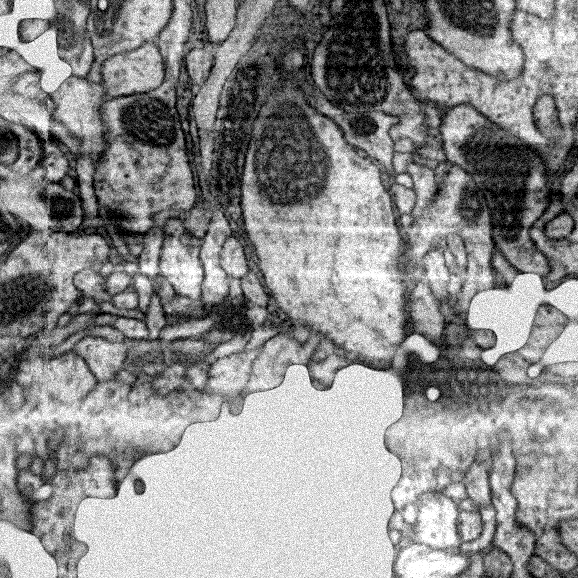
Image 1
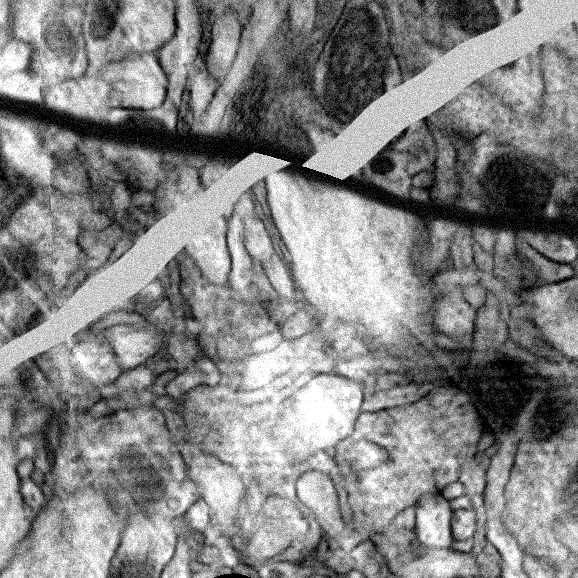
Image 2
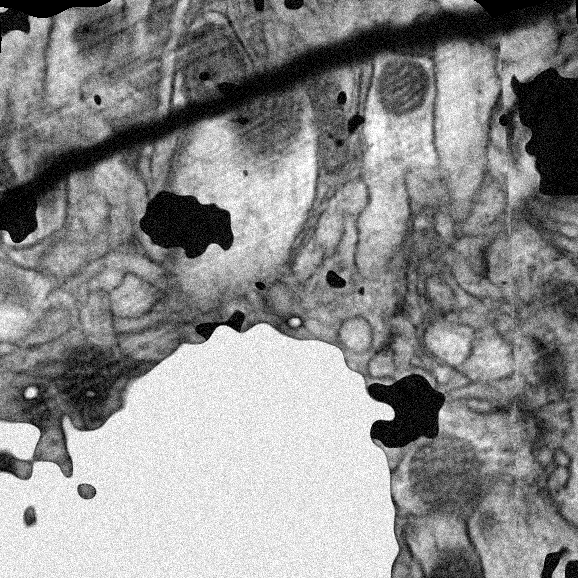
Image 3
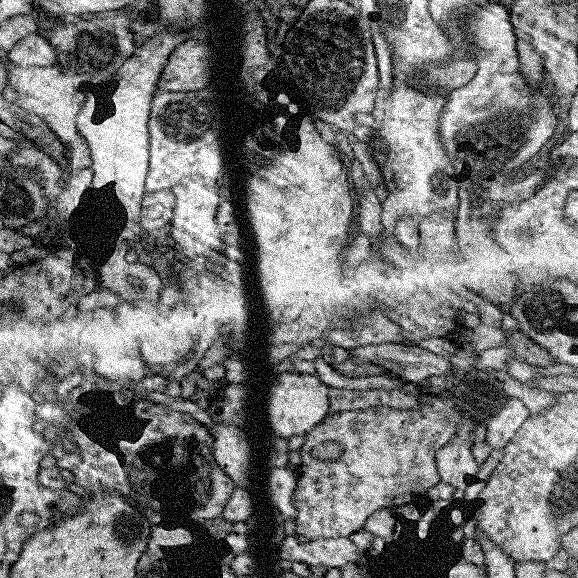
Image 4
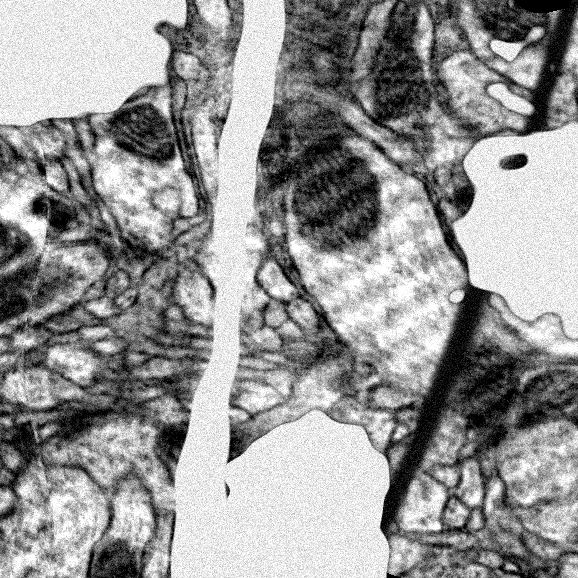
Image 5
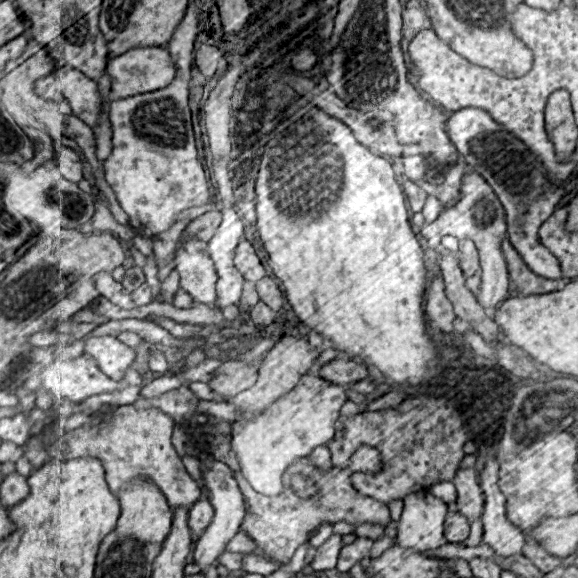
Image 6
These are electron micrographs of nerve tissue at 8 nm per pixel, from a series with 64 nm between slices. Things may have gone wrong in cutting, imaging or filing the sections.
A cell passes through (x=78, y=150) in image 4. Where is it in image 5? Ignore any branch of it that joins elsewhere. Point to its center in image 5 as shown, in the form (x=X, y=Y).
(x=55, y=173)

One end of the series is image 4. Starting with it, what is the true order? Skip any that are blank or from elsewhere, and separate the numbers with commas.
4, 3, 2, 1, 6, 5

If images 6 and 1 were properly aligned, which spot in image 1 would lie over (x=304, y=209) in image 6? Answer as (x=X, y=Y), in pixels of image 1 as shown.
(x=292, y=209)

